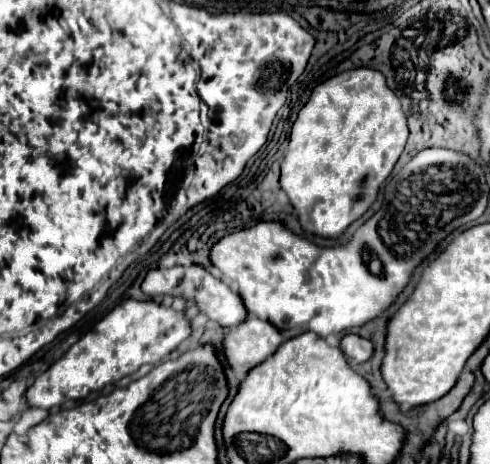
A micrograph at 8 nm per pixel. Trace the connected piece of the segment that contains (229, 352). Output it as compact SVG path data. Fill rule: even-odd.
M249 314L249 318L241 322L241 326L235 326L225 334L223 354L231 370L237 376L243 376L253 366L271 356L281 342L283 336L273 324Z

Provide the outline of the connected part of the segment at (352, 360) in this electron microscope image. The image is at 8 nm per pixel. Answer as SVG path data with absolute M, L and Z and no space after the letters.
M345 334L341 338L339 348L341 348L341 352L345 354L345 358L351 366L357 366L357 364L369 360L371 354L373 354L373 344L365 338L357 336L357 334Z

